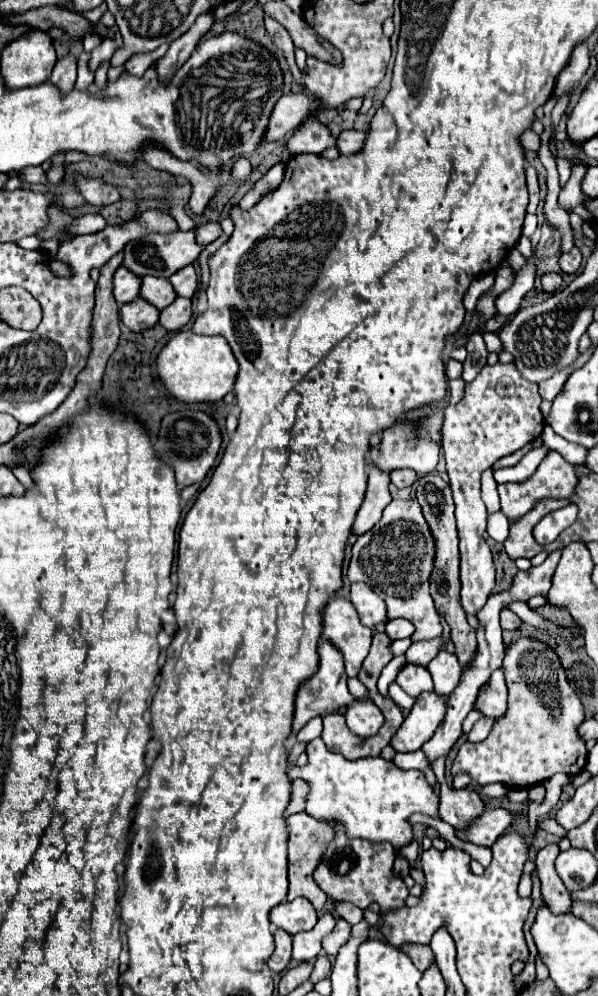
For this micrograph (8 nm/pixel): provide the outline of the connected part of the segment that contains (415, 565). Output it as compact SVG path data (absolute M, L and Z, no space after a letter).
M415 499L391 501L383 513L383 519L365 537L359 537L353 545L347 577L349 581L367 583L387 603L387 619L409 619L415 625L415 641L439 637L443 627L439 613L429 595L429 573L433 569L433 535L425 525L421 507Z

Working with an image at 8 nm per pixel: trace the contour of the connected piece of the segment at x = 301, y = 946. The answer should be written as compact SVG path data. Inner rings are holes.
M325 913L323 917L319 917L317 925L311 931L303 931L299 935L293 937L293 959L297 963L303 961L311 961L321 953L321 939L331 933L335 925L335 917L331 913Z

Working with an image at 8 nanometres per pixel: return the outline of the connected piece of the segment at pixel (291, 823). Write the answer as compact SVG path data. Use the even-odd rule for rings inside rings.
M297 813L285 819L289 827L289 895L287 901L293 901L297 897L305 897L313 903L317 911L323 909L327 897L321 889L317 889L313 881L313 869L317 867L317 857L321 857L325 845L329 845L329 839L333 839L333 821L317 821L309 817L307 813Z

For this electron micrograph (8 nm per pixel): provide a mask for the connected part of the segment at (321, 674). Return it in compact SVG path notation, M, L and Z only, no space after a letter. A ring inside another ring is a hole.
M319 641L317 653L319 653L317 673L311 675L309 679L305 679L295 693L293 729L291 729L289 741L293 741L295 735L299 733L299 729L303 729L307 725L307 721L311 721L313 717L317 717L317 715L325 717L325 715L345 707L349 701L355 701L355 697L347 689L347 675L345 675L345 667L343 667L343 661L341 661L341 653L337 653L337 649L333 649L333 645L329 645L329 641Z

